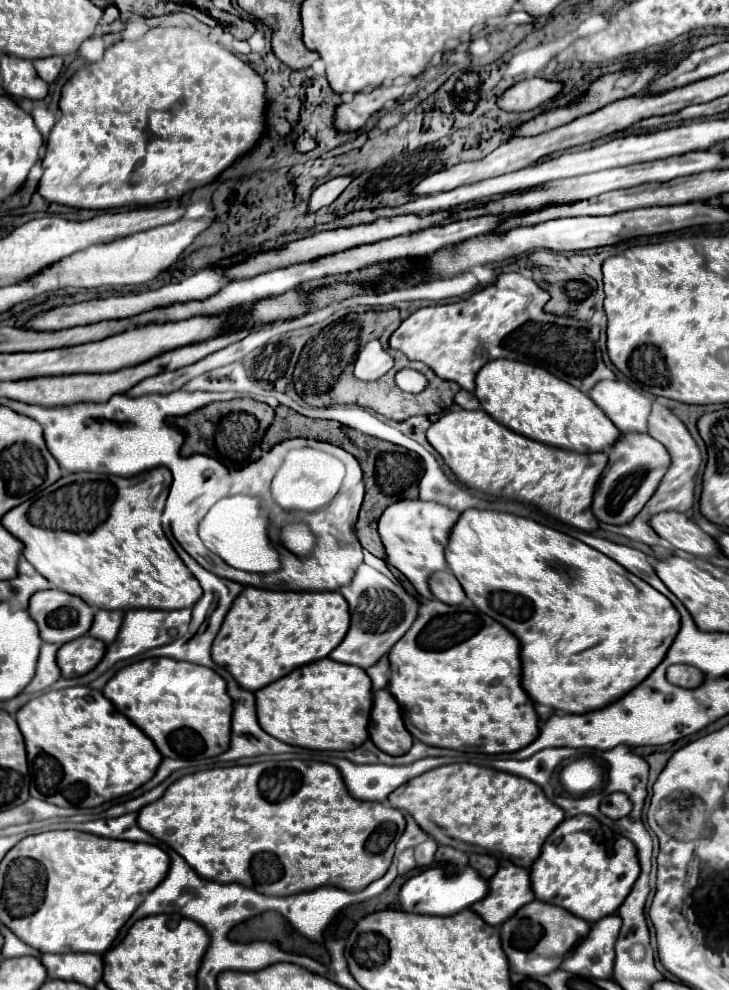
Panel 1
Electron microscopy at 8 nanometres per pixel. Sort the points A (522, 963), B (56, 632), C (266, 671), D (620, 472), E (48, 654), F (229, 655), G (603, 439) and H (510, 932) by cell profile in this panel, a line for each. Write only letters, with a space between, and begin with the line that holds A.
A H
B
C F
D
E
G

